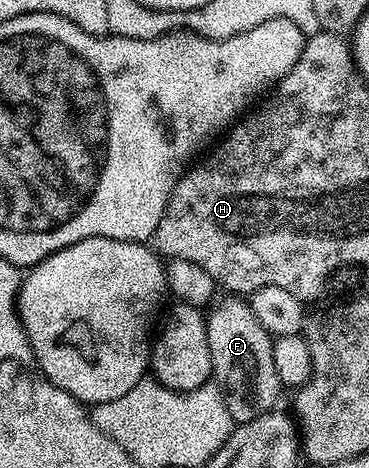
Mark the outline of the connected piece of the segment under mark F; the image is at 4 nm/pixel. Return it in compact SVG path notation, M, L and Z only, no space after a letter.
M238 294L223 297L223 300L215 299L205 313L208 350L212 350L213 379L222 390L228 414L235 425L240 425L271 411L277 405L274 403L278 400L280 385L276 362L272 358L274 340L264 326L260 326L256 314L252 314L249 299Z

